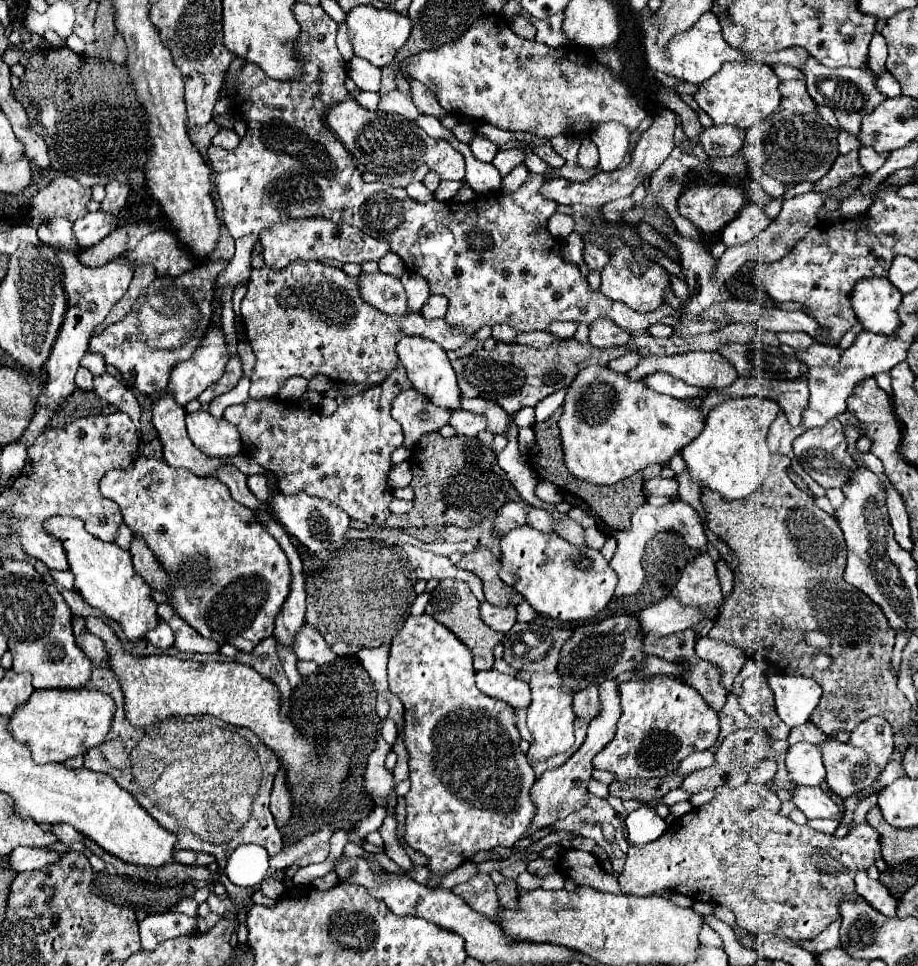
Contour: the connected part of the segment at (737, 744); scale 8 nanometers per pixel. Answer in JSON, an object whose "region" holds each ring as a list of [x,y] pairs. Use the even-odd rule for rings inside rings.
{"region":[[[740,695],[728,696],[722,712],[728,716],[732,716],[735,721],[741,721],[742,719],[742,721],[745,721],[745,727],[747,727],[739,728],[732,733],[732,735],[736,735],[734,741],[726,741],[726,739],[722,741],[722,745],[714,753],[714,765],[706,767],[706,769],[700,769],[700,771],[694,771],[692,775],[686,775],[686,779],[682,781],[682,789],[690,791],[692,795],[698,793],[698,791],[716,789],[716,787],[722,787],[722,785],[726,785],[726,787],[738,787],[738,785],[742,785],[748,779],[750,771],[757,768],[758,764],[766,757],[767,744],[765,740],[762,740],[762,735],[760,735],[760,731],[767,733],[766,729],[764,729],[762,721],[758,721],[758,719],[754,719],[754,717],[746,714],[739,705],[738,697]],[[739,731],[741,732],[740,734]]]}

